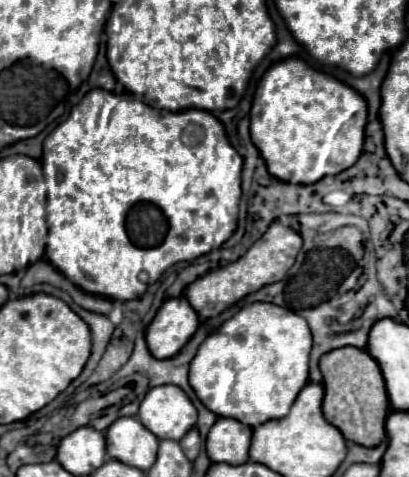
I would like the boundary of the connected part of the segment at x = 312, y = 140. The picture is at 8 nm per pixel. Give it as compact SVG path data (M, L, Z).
M287 58L277 62L261 78L253 106L250 110L250 136L257 150L261 152L267 170L281 182L289 184L313 184L323 176L339 174L357 162L363 150L363 132L367 124L367 104L365 98L343 82L335 80L325 72L309 68L299 58Z

